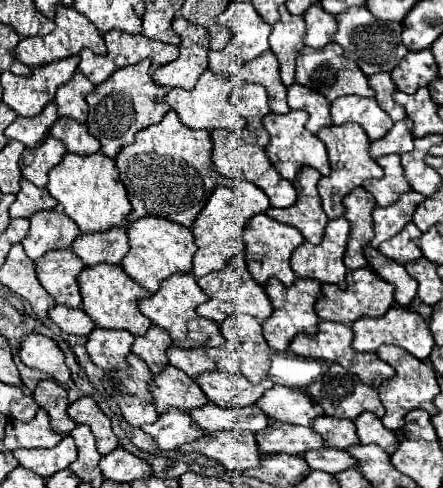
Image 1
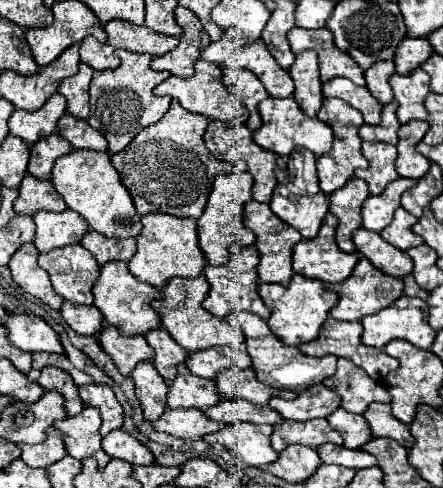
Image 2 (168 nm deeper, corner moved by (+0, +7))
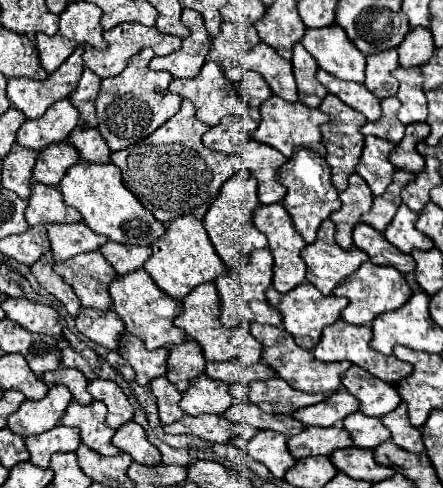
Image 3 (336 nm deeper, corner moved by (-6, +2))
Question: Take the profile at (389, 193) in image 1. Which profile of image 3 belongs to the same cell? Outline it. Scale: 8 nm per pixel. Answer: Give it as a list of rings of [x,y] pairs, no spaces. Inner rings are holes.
[[[366,136],[364,152],[362,152],[360,164],[356,166],[356,172],[366,180],[374,196],[382,194],[392,184],[392,174],[396,172],[396,168],[392,166],[388,156],[392,154],[394,148],[396,144],[388,140]]]

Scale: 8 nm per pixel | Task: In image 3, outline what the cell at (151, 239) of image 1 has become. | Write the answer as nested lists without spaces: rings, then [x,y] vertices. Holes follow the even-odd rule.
[[[180,216],[166,224],[164,236],[152,244],[152,256],[146,260],[144,270],[154,278],[154,284],[174,300],[184,298],[192,288],[212,282],[216,276],[228,272],[208,240],[202,220],[192,216]]]

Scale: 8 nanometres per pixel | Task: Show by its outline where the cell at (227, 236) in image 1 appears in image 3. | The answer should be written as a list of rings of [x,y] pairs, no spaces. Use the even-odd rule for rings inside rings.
[[[248,170],[234,174],[222,186],[218,198],[212,202],[212,206],[208,208],[208,212],[202,220],[212,246],[216,248],[218,256],[222,258],[222,262],[228,268],[236,268],[236,266],[246,264],[252,250],[266,248],[266,244],[268,244],[266,236],[260,230],[256,230],[256,226],[252,222],[252,212],[258,206],[258,194],[256,192],[258,192],[258,182]]]

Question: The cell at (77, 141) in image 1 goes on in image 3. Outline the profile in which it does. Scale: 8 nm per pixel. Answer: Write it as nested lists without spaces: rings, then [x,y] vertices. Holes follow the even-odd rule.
[[[78,124],[72,134],[68,136],[68,142],[78,150],[80,158],[94,162],[94,164],[108,164],[110,162],[110,148],[100,136],[100,132],[88,124]]]

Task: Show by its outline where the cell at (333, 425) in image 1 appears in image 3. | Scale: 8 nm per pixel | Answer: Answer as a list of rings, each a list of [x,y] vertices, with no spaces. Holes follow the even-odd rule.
[[[362,412],[344,418],[344,430],[348,430],[356,448],[366,448],[366,450],[376,448],[378,444],[390,438],[390,430],[382,424],[380,418],[370,418],[364,416]]]

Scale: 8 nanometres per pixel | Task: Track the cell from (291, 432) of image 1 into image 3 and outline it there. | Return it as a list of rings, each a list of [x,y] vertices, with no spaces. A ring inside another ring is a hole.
[[[304,428],[300,434],[288,438],[290,454],[300,460],[306,456],[330,456],[338,448],[350,448],[352,440],[344,428]]]

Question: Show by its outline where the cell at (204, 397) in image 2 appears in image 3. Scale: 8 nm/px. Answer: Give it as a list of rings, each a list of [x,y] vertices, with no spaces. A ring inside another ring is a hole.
[[[200,374],[196,380],[190,382],[188,390],[182,392],[180,408],[190,416],[224,414],[232,404],[238,404],[238,402],[242,400],[236,398],[224,382],[216,382]]]

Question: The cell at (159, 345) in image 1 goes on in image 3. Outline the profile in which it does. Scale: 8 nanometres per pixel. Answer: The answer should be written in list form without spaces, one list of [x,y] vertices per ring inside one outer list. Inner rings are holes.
[[[186,338],[182,344],[170,346],[168,350],[168,372],[166,378],[184,392],[188,382],[204,372],[206,360],[202,356],[202,348],[198,342]]]

